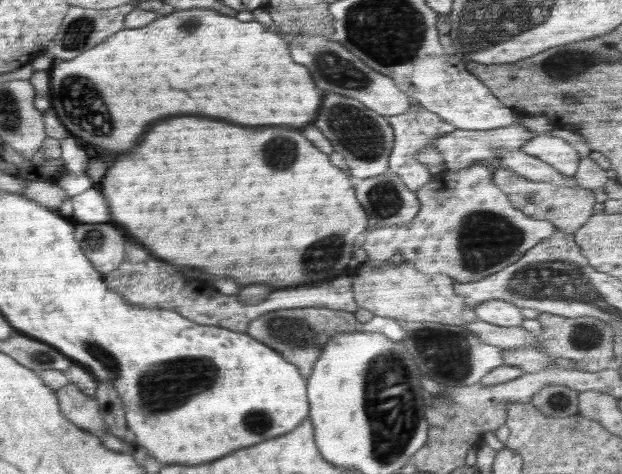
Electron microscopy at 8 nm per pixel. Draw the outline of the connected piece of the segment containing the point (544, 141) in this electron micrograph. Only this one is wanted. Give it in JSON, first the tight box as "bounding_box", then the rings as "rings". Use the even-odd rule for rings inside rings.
{"bounding_box":[520,134,579,176],"rings":[[[550,134],[536,135],[525,142],[520,150],[552,165],[561,175],[574,176],[579,165],[579,154],[568,139]]]}

